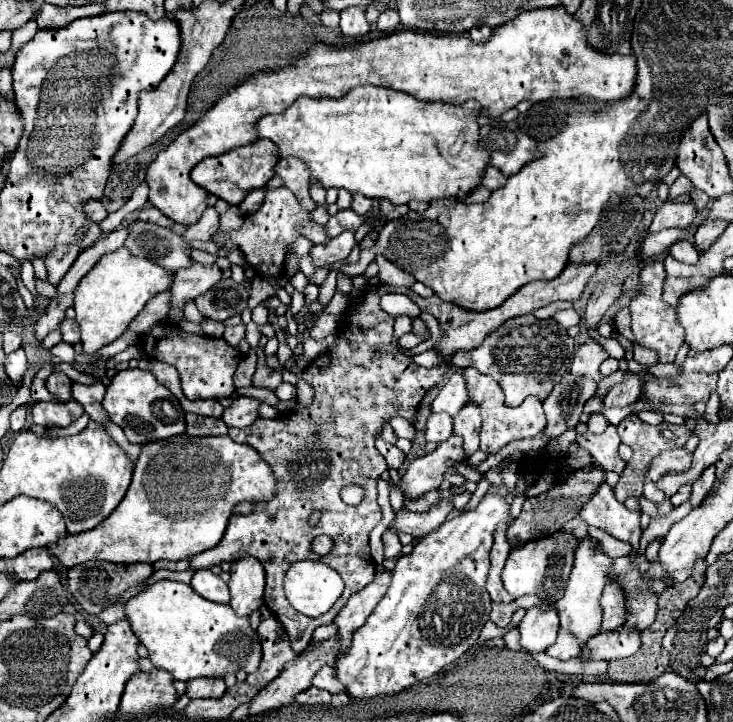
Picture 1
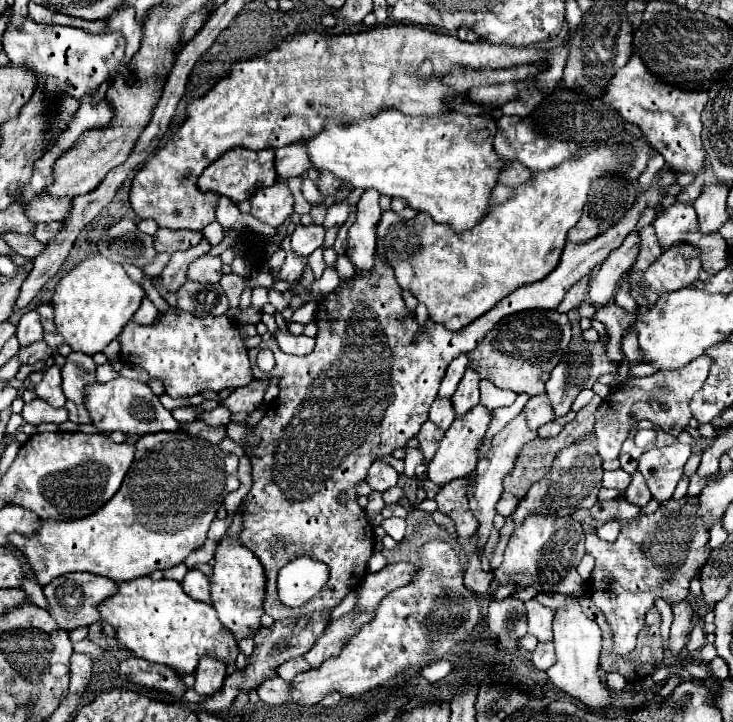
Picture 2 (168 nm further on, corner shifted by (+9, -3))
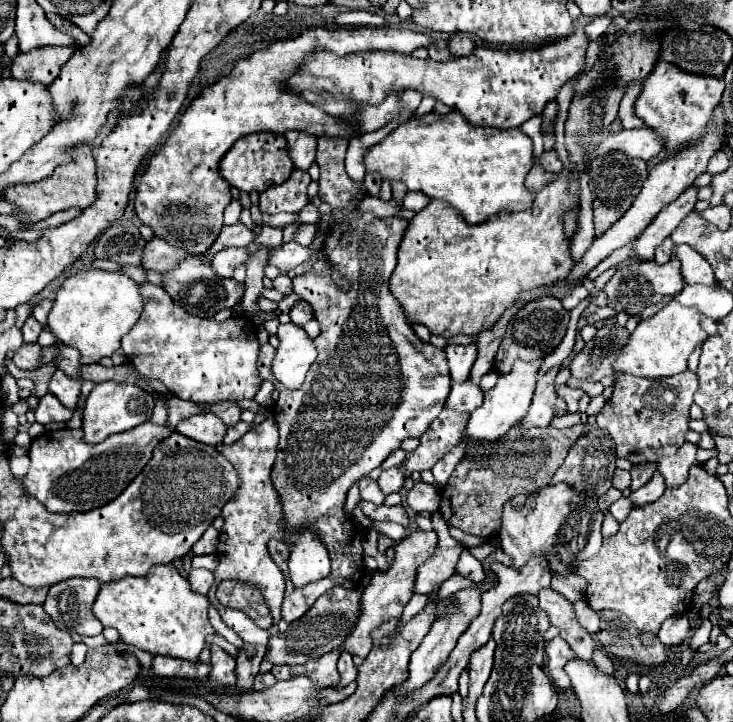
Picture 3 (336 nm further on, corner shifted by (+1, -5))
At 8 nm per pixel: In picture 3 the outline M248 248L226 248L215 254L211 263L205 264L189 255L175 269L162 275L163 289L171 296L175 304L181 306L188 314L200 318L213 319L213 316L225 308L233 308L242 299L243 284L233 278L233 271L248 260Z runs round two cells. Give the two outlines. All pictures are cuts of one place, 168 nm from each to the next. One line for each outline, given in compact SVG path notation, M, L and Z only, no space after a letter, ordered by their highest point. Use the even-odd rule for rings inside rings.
M226 248L217 252L211 260L211 269L221 278L233 278L233 271L248 260L248 248Z
M189 255L175 269L162 275L163 289L171 296L175 304L181 306L188 314L200 318L213 319L213 316L225 308L233 308L242 299L244 293L243 284L234 278L221 278L211 269L210 263L205 264Z

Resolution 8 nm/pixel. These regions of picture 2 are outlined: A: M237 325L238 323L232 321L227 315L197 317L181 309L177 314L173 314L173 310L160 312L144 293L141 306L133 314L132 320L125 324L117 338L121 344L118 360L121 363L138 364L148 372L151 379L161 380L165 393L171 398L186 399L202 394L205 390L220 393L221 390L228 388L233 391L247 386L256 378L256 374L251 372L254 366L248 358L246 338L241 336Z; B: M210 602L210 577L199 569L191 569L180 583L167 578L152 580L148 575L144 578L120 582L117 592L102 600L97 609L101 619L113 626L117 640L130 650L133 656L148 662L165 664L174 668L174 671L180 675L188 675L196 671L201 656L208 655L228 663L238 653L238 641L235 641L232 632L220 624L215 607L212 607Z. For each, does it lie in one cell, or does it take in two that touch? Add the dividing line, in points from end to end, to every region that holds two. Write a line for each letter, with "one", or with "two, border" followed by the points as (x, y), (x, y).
A: two, border (159, 311), (151, 323), (144, 325), (132, 320)
B: two, border (180, 583), (182, 589), (194, 599), (209, 603)

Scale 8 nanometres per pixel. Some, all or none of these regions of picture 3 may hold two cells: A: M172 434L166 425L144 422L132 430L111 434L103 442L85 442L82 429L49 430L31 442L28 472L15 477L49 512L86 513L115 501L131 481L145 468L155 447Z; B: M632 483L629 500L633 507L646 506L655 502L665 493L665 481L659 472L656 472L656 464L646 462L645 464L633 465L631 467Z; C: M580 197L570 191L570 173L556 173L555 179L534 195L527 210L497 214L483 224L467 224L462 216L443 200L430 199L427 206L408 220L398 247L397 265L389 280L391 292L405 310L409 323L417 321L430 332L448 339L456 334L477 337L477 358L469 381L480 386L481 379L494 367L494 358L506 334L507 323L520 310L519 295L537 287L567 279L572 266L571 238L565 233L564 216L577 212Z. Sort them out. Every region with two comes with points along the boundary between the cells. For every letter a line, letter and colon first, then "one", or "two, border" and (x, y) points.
A: one
B: two, border (655, 471), (643, 485), (633, 491)
C: two, border (516, 305), (513, 304), (509, 307), (491, 326), (483, 329), (475, 336)

